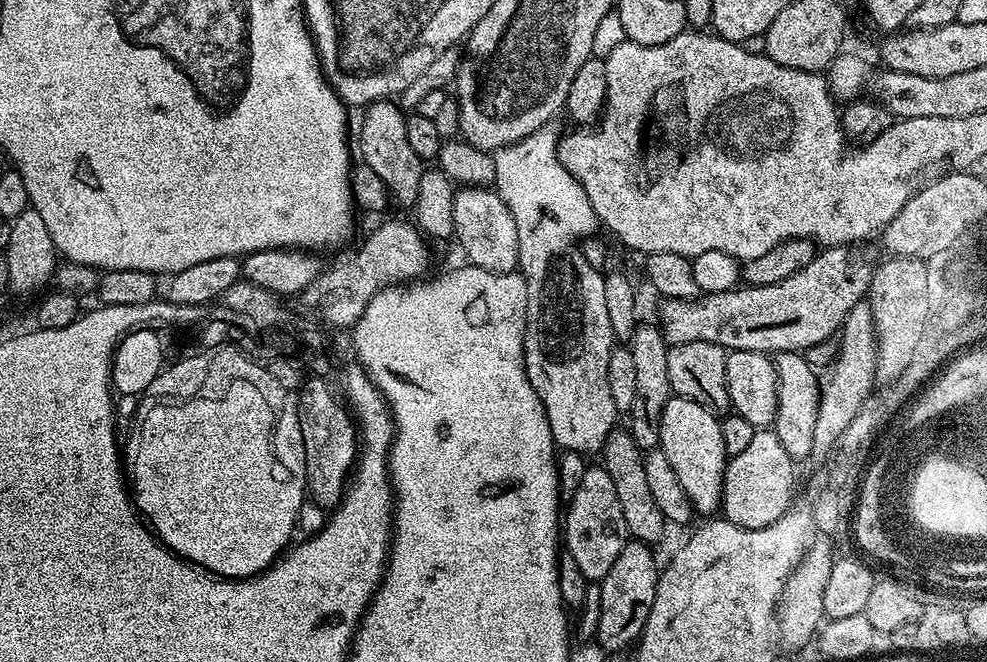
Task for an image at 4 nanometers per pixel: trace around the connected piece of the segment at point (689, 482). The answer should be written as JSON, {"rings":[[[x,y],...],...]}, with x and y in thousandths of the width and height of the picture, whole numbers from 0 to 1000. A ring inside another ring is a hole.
{"rings":[[[682,597],[676,607],[675,613],[671,619],[671,625],[669,627],[669,663],[667,666],[668,678],[670,678],[675,686],[675,693],[679,698],[679,704],[682,705],[683,716],[686,718],[686,725],[690,731],[691,740],[694,743],[694,752],[700,761],[700,766],[704,769],[707,775],[709,773],[719,773],[715,776],[721,776],[721,773],[730,766],[732,751],[734,748],[734,708],[736,705],[736,684],[734,681],[734,648],[732,645],[730,636],[726,633],[724,627],[718,618],[712,616],[710,610],[707,607],[703,607],[702,604],[697,604],[694,598]]]}

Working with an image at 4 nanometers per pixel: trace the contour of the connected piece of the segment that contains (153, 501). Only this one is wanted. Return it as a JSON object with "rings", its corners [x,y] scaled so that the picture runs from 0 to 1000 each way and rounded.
{"rings":[[[156,628],[156,634],[150,634],[146,644],[145,669],[142,671],[141,693],[138,696],[138,727],[133,730],[133,736],[136,739],[137,766],[148,781],[153,802],[157,805],[162,820],[171,834],[178,835],[183,846],[189,846],[191,852],[198,852],[201,858],[208,858],[209,863],[215,864],[219,870],[250,873],[260,870],[262,864],[268,864],[270,860],[275,858],[281,846],[285,844],[286,835],[293,826],[292,814],[295,813],[296,802],[300,798],[304,766],[307,764],[308,755],[310,761],[310,743],[307,736],[290,737],[289,727],[278,725],[276,701],[280,693],[277,690],[272,695],[272,680],[276,675],[276,665],[219,665],[219,659],[215,659],[215,647],[211,647],[211,637],[207,637],[205,647],[188,647],[188,650],[166,647],[164,650],[160,634],[162,631]]]}

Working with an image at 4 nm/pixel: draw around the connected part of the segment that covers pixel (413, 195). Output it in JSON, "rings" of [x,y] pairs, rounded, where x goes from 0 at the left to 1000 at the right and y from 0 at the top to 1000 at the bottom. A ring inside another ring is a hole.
{"rings":[[[396,150],[380,151],[368,165],[369,183],[365,187],[365,237],[364,240],[391,281],[394,298],[407,313],[416,316],[424,299],[424,281],[432,255],[431,243],[419,233],[411,204],[413,175],[404,156]]]}

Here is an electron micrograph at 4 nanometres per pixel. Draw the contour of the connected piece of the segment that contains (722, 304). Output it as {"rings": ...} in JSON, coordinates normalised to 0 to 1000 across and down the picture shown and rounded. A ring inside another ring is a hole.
{"rings":[[[839,372],[828,384],[824,393],[817,402],[813,402],[813,408],[809,408],[804,414],[797,417],[792,426],[784,426],[783,429],[763,429],[761,432],[747,432],[741,441],[719,441],[710,446],[708,450],[695,452],[679,452],[674,449],[670,458],[669,483],[667,482],[667,492],[673,506],[673,514],[679,523],[694,521],[695,517],[723,517],[727,523],[732,523],[736,529],[744,530],[766,530],[775,535],[785,535],[788,532],[810,532],[814,533],[815,526],[823,526],[826,520],[831,520],[834,514],[839,514],[848,506],[851,494],[857,486],[857,474],[861,474],[861,468],[865,467],[870,456],[874,455],[879,446],[879,435],[882,431],[883,412],[886,402],[877,402],[880,391],[876,382],[863,381],[862,373],[859,372]]]}

